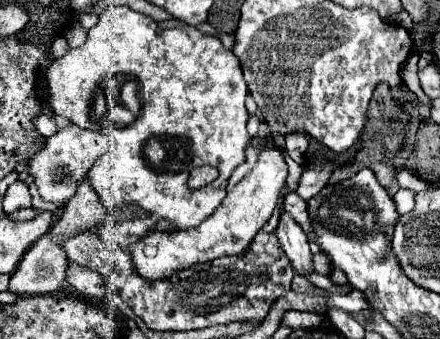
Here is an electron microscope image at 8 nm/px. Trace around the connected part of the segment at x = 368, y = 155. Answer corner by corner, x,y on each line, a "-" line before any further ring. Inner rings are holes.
380,83
376,85
374,89
374,95
372,95
372,101
368,105
368,129
364,129
364,141
362,141
362,147
360,151
356,153
354,161
352,163
346,163
342,167
336,169
334,177
330,179
332,183
340,181
340,179
350,179
354,173
358,173
362,167
370,167
380,185
384,189
388,189
388,193
396,193
400,187
398,187
398,169
392,165
394,157
400,153
400,149
404,149
404,143
406,143
406,133
410,129
410,123
412,123
412,115
410,115
410,105
402,105
400,101
394,101
392,97
392,87
388,83

